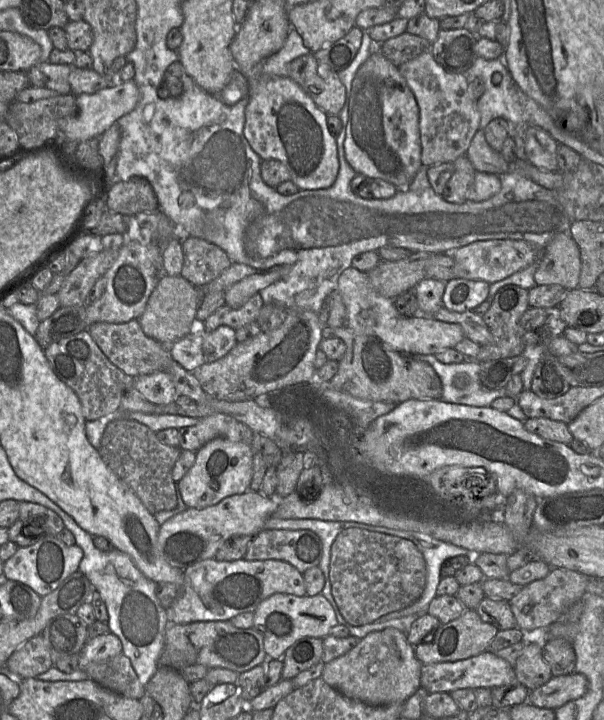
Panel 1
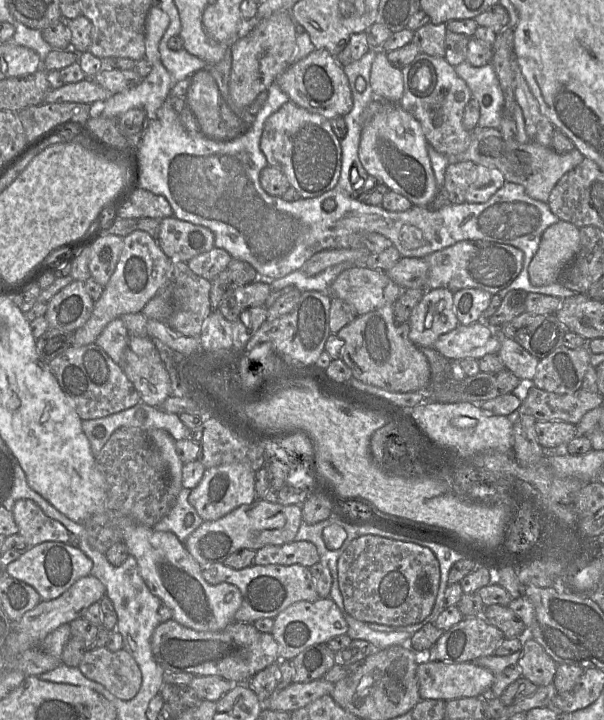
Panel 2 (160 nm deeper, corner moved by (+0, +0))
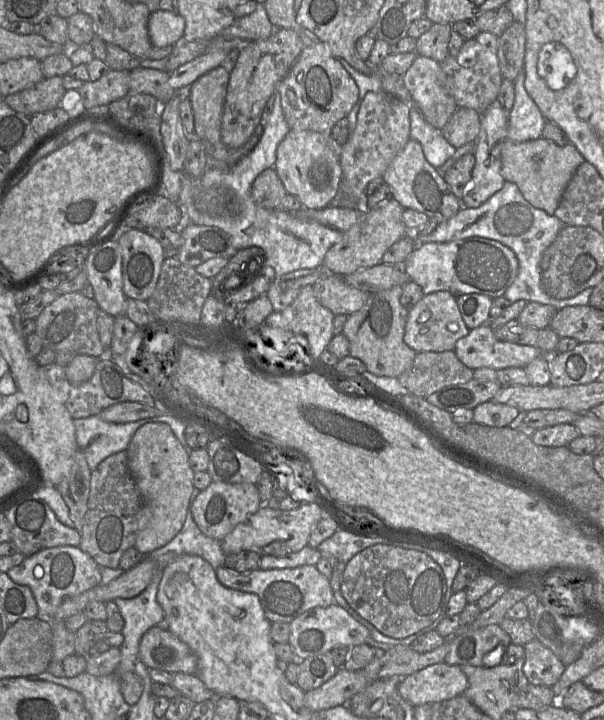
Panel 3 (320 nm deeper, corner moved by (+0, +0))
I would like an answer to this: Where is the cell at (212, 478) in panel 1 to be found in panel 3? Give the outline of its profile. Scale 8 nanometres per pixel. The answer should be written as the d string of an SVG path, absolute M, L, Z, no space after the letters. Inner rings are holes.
M212 481L196 497L192 506L192 512L195 522L202 533L218 541L222 541L238 524L246 521L261 507L262 501L256 484L232 484Z

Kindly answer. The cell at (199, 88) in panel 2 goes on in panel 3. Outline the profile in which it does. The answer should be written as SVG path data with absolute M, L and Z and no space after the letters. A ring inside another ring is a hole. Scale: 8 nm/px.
M219 66L199 77L187 90L185 90L185 97L190 99L193 110L195 135L205 149L208 158L208 168L219 170L230 170L238 161L248 155L255 148L268 123L276 99L276 92L274 90L264 107L260 123L243 146L239 148L227 147L221 139L221 122L230 74L231 73L225 68Z

